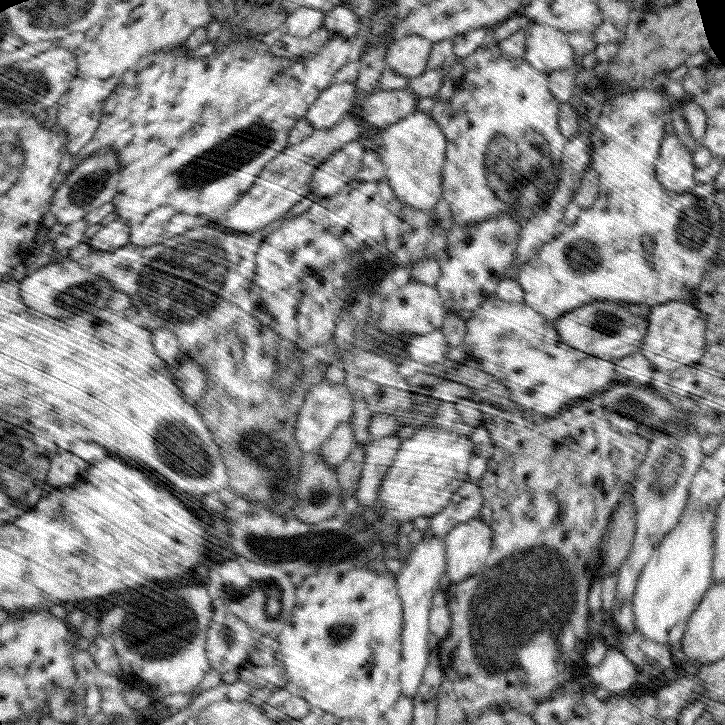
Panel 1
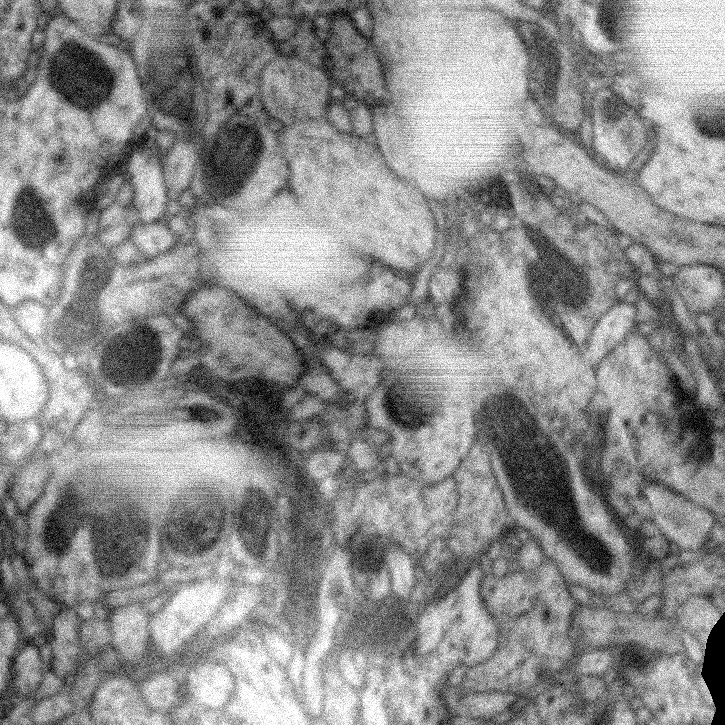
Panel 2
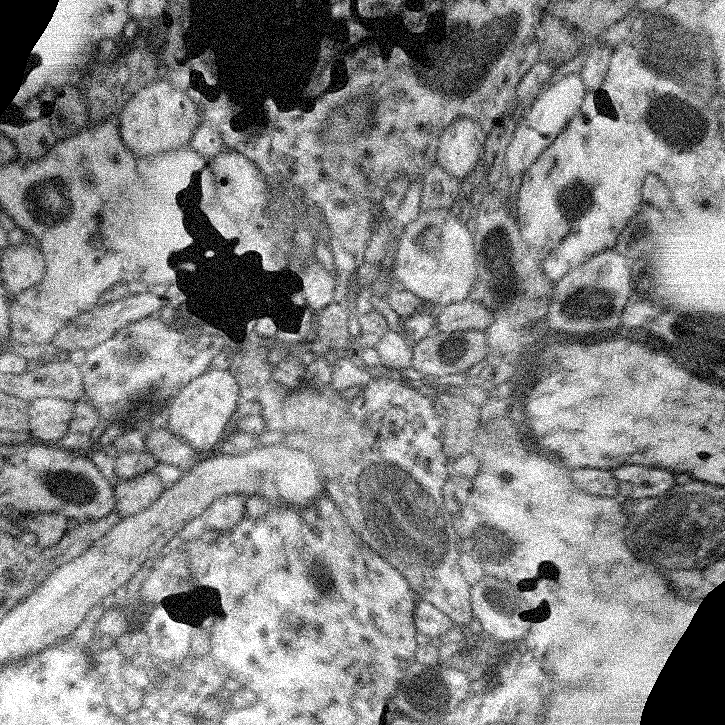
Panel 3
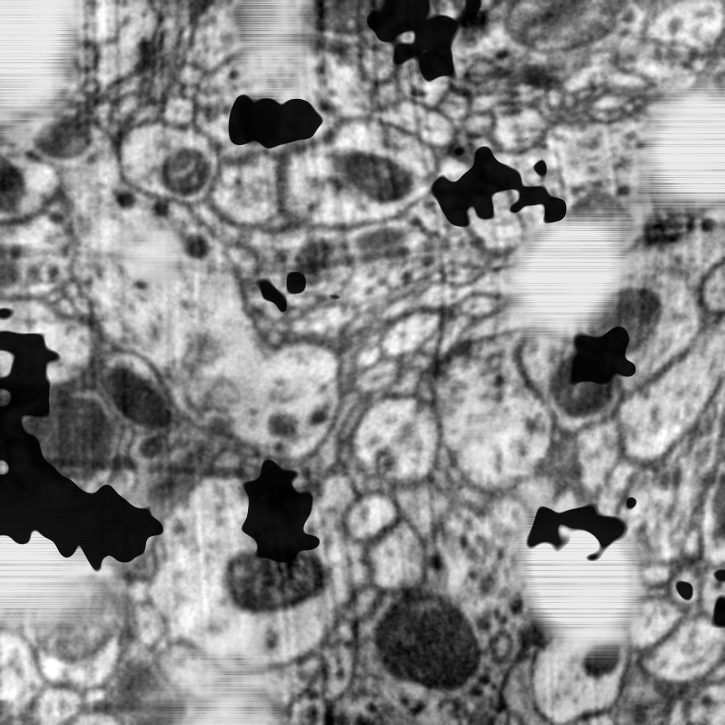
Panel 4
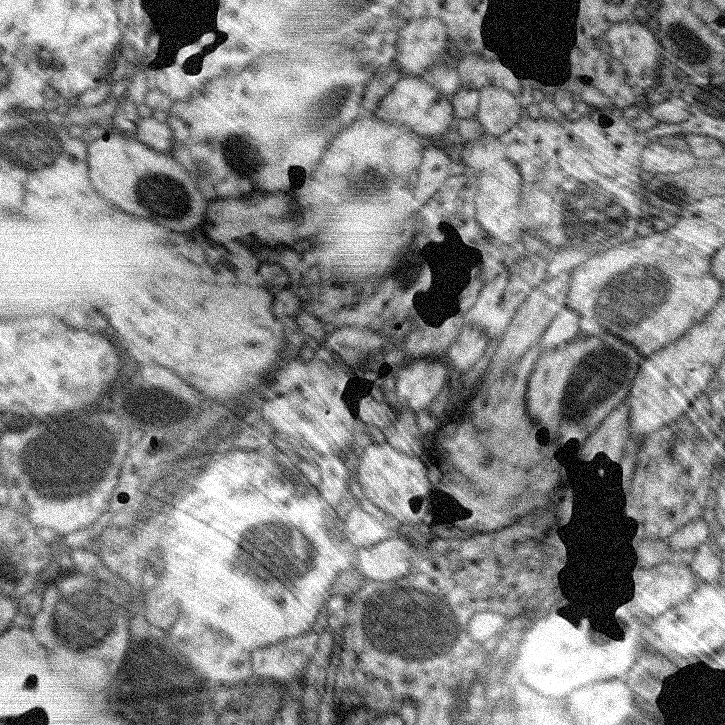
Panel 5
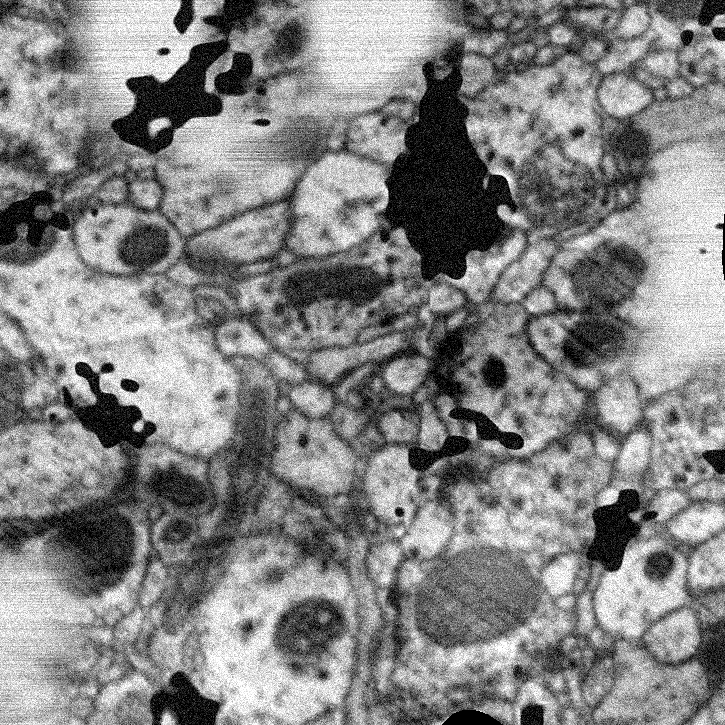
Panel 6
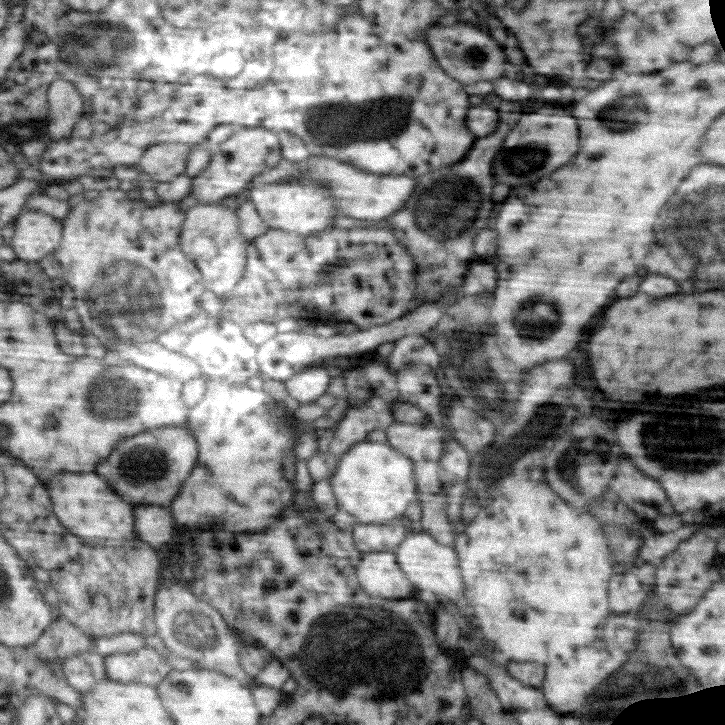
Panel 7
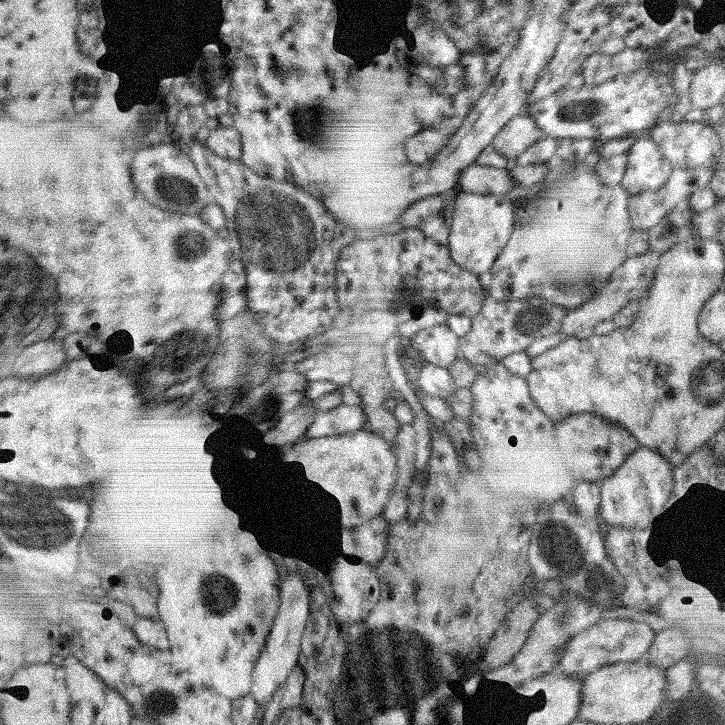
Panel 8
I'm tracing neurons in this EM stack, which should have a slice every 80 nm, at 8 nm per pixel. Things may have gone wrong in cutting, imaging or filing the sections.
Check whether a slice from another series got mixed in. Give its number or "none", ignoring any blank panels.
2

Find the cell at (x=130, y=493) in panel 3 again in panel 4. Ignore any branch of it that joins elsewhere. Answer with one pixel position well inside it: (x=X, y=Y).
(x=520, y=127)

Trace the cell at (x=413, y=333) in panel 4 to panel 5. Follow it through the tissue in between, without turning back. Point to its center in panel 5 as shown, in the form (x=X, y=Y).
(x=417, y=385)

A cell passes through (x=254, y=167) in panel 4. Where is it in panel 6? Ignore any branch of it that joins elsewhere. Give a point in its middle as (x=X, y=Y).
(x=258, y=234)

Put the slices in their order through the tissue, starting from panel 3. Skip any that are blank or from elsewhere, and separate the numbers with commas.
3, 8, 1, 7, 6, 5, 4

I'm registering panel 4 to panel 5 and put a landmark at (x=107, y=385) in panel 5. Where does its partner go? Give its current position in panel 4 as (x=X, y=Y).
(x=100, y=374)

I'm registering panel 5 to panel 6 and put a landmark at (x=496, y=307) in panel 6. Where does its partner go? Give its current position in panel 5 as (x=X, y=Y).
(x=512, y=361)

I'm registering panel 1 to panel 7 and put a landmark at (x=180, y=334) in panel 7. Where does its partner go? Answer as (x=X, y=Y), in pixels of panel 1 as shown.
(x=487, y=230)

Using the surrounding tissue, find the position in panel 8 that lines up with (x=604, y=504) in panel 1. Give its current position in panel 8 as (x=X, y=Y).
(x=494, y=617)

